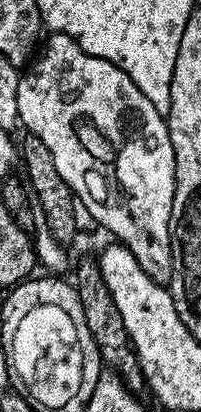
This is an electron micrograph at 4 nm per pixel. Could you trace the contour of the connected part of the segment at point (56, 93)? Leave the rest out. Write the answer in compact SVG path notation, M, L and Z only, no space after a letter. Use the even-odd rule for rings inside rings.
M53 32L44 39L43 49L36 55L32 65L21 74L19 116L21 117L20 125L26 126L24 129L28 133L39 136L39 140L43 140L43 144L47 144L47 148L55 160L55 168L59 168L59 176L63 176L63 180L67 180L76 201L91 212L98 227L106 226L117 237L114 239L120 245L126 246L131 252L131 256L135 256L135 260L139 260L139 268L143 268L143 272L147 272L147 276L158 280L164 279L167 272L173 269L173 201L175 200L175 148L171 148L171 136L166 115L158 112L155 104L151 104L151 100L147 100L147 96L143 96L143 92L139 92L139 88L131 80L131 76L127 76L127 72L123 72L115 64L111 64L99 56L91 56L86 50L79 48L79 44L71 36Z

